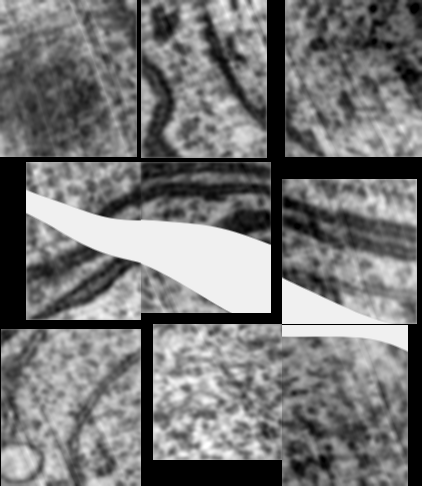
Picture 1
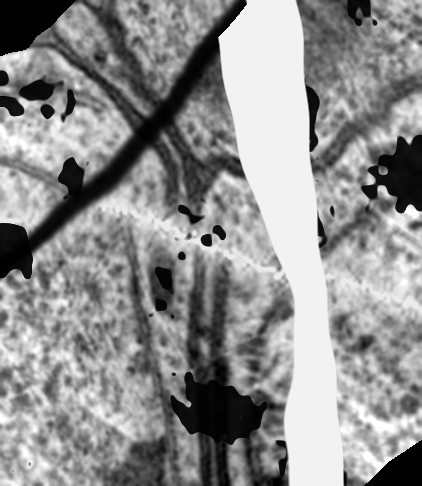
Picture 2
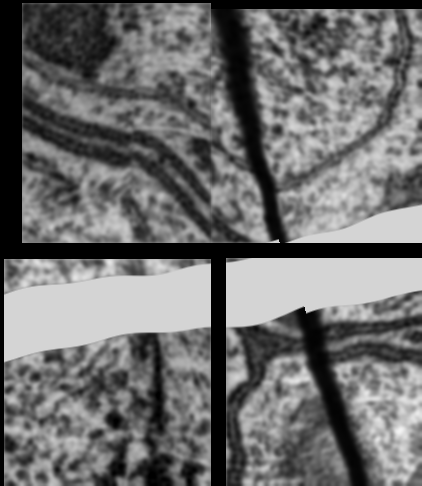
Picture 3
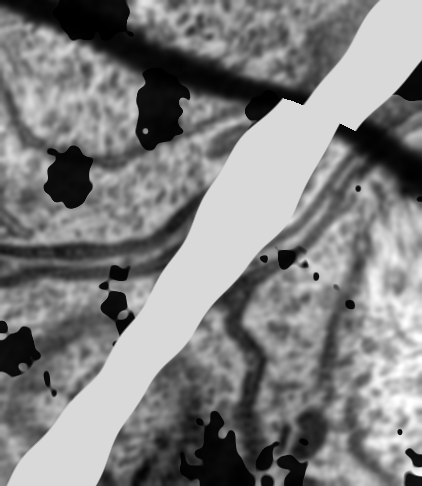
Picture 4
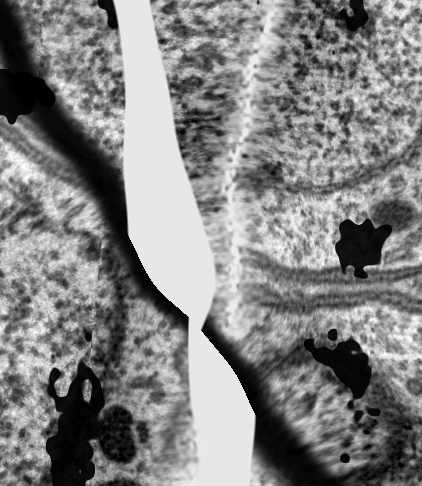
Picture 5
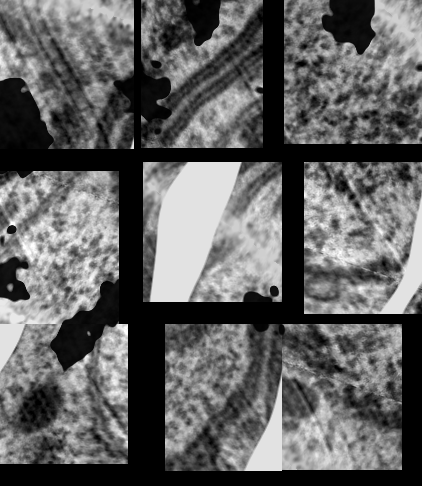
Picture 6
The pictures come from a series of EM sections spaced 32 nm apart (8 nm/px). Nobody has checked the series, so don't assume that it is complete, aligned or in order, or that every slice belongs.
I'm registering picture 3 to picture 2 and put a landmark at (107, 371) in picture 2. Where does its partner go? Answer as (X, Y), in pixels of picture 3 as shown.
(193, 50)

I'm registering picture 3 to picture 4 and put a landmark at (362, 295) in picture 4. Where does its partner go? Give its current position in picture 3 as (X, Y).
(121, 270)

